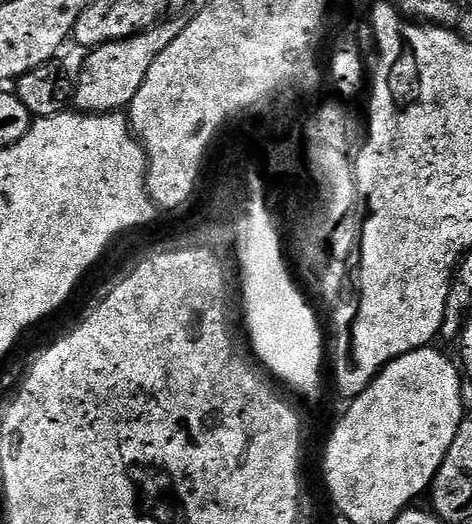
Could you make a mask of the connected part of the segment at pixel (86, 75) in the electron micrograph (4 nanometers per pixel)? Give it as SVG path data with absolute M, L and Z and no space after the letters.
M174 16L171 22L159 21L157 24L133 34L130 38L121 38L115 42L106 42L89 51L82 71L76 74L76 89L73 105L87 114L109 114L122 112L129 107L131 100L140 92L140 84L144 84L144 76L148 76L148 68L156 64L156 56L184 32L187 19Z

